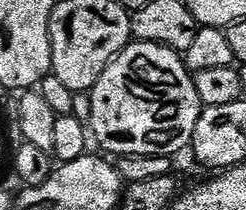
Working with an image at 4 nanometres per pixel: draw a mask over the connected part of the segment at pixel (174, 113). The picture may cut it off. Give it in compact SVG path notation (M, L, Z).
M134 40L125 46L113 62L103 71L103 75L93 84L90 99L90 119L87 122L91 137L106 149L104 152L117 157L127 155L163 155L172 158L180 149L188 150L193 143L195 123L203 108L199 95L195 92L193 74L185 68L182 54L166 45L156 45Z

